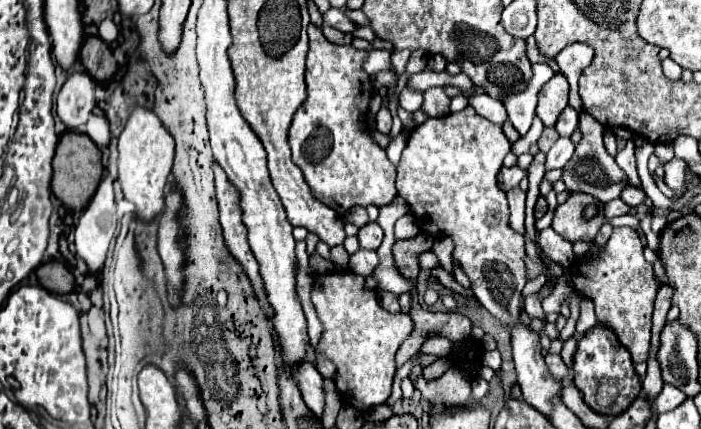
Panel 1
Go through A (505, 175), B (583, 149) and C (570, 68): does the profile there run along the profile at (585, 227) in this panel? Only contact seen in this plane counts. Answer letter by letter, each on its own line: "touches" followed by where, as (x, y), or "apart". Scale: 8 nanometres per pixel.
A: apart
B: touches (588, 193)
C: apart

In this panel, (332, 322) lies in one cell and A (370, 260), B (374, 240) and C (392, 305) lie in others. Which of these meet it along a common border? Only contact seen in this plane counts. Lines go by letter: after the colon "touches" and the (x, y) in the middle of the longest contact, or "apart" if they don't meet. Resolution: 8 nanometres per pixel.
A: touches (355, 273)
B: apart
C: touches (384, 308)

